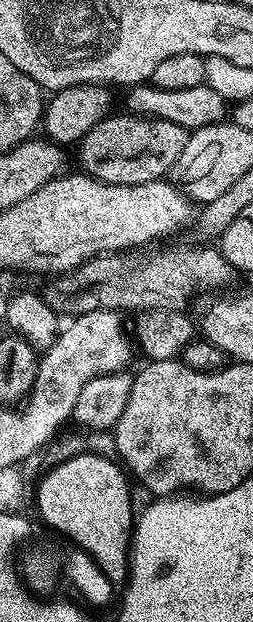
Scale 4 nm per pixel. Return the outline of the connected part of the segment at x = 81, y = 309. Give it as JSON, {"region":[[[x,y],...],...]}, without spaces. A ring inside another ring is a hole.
{"region":[[[175,246],[169,250],[153,252],[145,256],[143,252],[138,258],[132,258],[134,255],[129,252],[114,252],[112,254],[103,254],[100,258],[93,258],[78,266],[75,270],[70,270],[68,274],[62,274],[54,277],[53,282],[46,290],[43,290],[45,302],[51,308],[64,316],[76,316],[95,312],[96,310],[116,310],[126,312],[125,310],[141,310],[148,312],[151,310],[179,310],[188,311],[189,301],[193,298],[193,289],[198,286],[201,290],[221,290],[224,286],[229,286],[235,277],[233,265],[222,256],[220,249],[213,250],[192,250],[189,246]]]}

